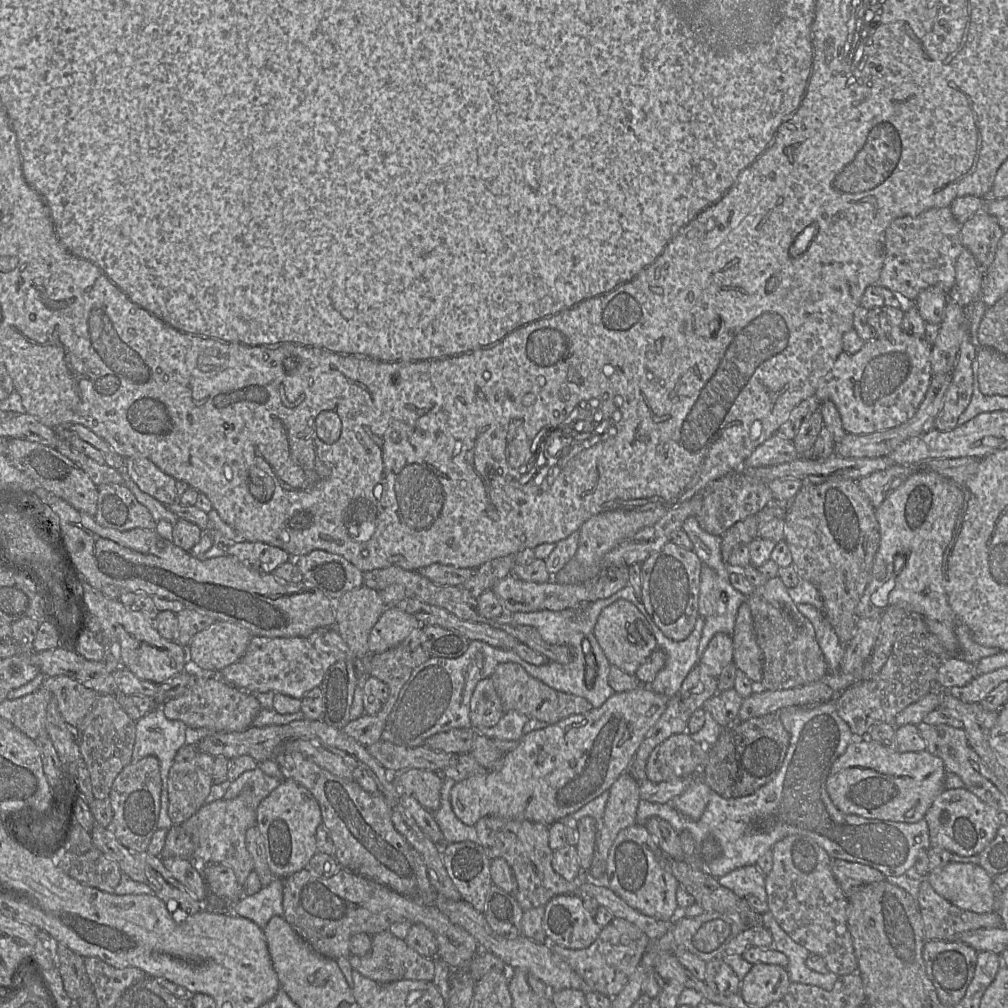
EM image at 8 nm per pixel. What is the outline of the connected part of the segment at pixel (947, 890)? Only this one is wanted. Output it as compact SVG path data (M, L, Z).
M949 862L929 872L927 880L936 893L960 909L979 914L996 911L993 877L978 864Z

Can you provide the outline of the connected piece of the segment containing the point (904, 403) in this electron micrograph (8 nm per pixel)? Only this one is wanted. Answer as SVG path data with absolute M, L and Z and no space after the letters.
M894 327L886 338L873 337L855 354L843 351L831 370L820 379L814 394L819 400L819 408L825 400L834 402L843 429L849 434L867 435L894 428L910 419L925 397L932 379L931 352L932 347L924 338L909 335L901 327Z

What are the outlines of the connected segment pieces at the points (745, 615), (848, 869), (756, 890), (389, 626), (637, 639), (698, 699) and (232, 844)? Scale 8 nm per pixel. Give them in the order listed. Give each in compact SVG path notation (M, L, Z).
M743 602L736 614L733 634L733 663L752 682L762 679L762 651L757 644L748 603Z
M833 859L831 870L846 898L853 889L862 885L880 882L886 877L878 870L864 864Z
M755 865L737 868L717 879L721 886L733 891L740 898L750 895L761 902L767 902L765 875Z
M386 607L370 631L369 652L380 654L399 645L413 629L420 626L414 616L394 607Z
M619 599L601 611L593 634L609 663L631 675L658 647L644 616L632 602L625 599Z
M698 662L685 677L679 689L678 696L681 700L681 713L690 717L695 710L703 708L705 702L718 692L717 684L718 677L710 675L707 666Z
M250 786L243 788L233 799L221 798L203 806L181 826L191 836L195 849L191 860L202 874L202 868L208 863L220 863L230 866L236 879L243 887L249 873L254 870L253 858L246 847L246 831L257 825L257 812L251 808L253 791Z

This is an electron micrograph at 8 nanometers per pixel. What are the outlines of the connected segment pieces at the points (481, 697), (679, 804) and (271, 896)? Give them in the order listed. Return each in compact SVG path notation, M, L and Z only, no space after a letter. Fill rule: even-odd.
M490 677L479 681L470 701L470 721L474 729L495 726L505 714Z
M698 776L684 792L673 798L670 803L683 816L691 820L698 820L707 806L711 790L701 776Z
M274 878L268 886L263 886L253 895L243 895L238 901L231 904L231 913L247 918L260 928L265 928L273 916L283 917L283 878Z

